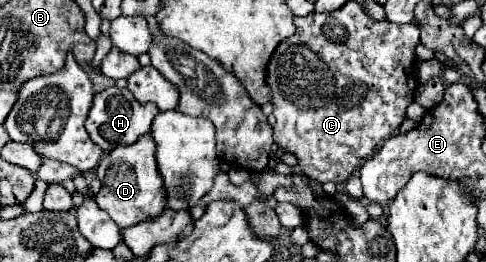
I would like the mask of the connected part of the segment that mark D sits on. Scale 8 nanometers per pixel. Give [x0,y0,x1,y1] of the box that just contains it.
[96,134,164,228]

